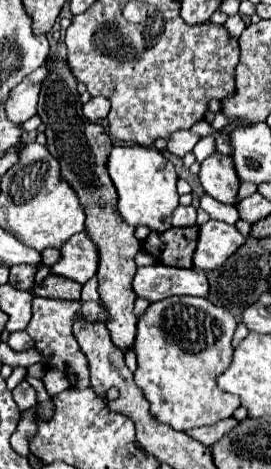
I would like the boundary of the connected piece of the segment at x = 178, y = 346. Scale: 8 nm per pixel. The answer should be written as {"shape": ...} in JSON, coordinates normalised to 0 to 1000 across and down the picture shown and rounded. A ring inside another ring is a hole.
{"shape":[[[620,633],[554,646],[531,676],[509,680],[494,748],[509,787],[494,817],[554,859],[554,881],[649,919],[701,919],[753,906],[797,906],[863,885],[886,851],[804,829],[797,804],[856,770],[856,719],[878,684],[753,633]]]}

